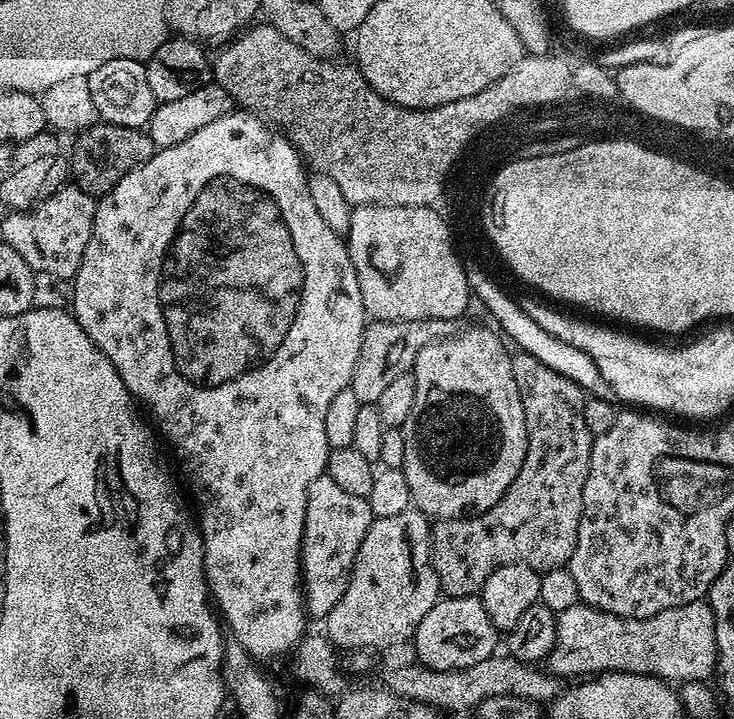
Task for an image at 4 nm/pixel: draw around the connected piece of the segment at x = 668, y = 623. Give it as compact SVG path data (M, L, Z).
M695 600L686 606L650 614L650 618L626 618L592 608L586 603L570 606L556 618L556 645L546 661L547 671L557 678L588 678L601 672L629 672L643 676L659 676L665 682L711 681L718 668L716 654L716 619L712 605Z

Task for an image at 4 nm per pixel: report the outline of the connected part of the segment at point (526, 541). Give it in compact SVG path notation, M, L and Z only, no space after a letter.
M516 350L511 353L511 358L514 382L518 382L518 394L526 414L526 458L522 462L522 470L518 470L518 478L510 482L506 494L502 494L500 501L490 506L490 510L480 516L468 516L464 520L437 520L431 525L430 563L438 574L440 591L445 597L477 595L486 578L490 578L490 574L502 566L525 564L537 570L562 568L574 554L582 518L582 490L586 486L594 439L583 418L586 393L577 384L570 382L570 378L558 374L558 370L542 366L534 354Z

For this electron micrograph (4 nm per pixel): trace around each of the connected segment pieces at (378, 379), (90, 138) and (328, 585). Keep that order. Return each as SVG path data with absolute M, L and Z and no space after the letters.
M372 320L364 329L358 362L350 385L360 403L375 404L378 398L382 398L386 386L394 382L394 378L411 373L412 364L426 345L449 335L448 328L450 324L446 320Z
M98 122L75 137L76 145L70 148L70 180L93 198L105 196L130 170L150 162L150 158L158 150L147 131L126 126L114 126Z
M325 474L310 482L304 537L300 547L300 574L306 589L306 612L309 617L328 617L330 610L338 606L338 598L346 594L358 546L362 546L362 538L366 538L366 530L373 519L367 499L346 494L346 490L340 489L334 478Z

